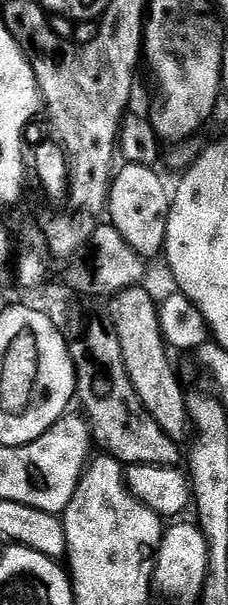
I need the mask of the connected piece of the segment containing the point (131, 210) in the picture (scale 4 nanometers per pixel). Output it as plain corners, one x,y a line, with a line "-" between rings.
122,165
112,175
109,188
109,205
107,218
114,230
121,233
129,246
138,254
148,255
148,250
153,250
162,245
165,236
165,219
169,216
169,203
171,201
170,187
165,187
165,182
151,166

